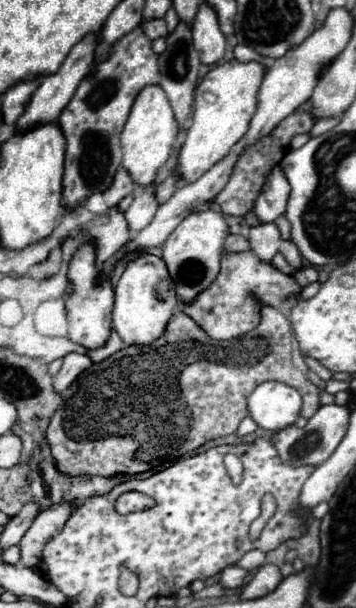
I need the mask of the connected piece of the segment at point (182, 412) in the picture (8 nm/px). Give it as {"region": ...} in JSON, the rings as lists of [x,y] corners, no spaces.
{"region":[[[262,306],[260,310],[260,324],[250,330],[248,334],[242,334],[234,340],[226,340],[226,342],[218,342],[218,340],[212,340],[188,314],[174,314],[166,326],[166,332],[160,340],[156,340],[150,348],[148,346],[128,346],[128,348],[122,348],[120,352],[116,352],[114,356],[106,358],[104,362],[98,362],[98,364],[92,364],[88,370],[84,370],[72,384],[70,388],[64,392],[64,400],[62,400],[62,406],[56,410],[54,418],[50,420],[50,426],[46,430],[46,440],[48,440],[48,446],[50,446],[50,452],[56,460],[56,466],[60,472],[68,474],[68,476],[104,476],[104,478],[110,478],[110,476],[116,476],[116,474],[140,474],[140,472],[146,472],[146,470],[158,470],[158,468],[164,468],[176,460],[180,460],[184,454],[188,452],[194,452],[196,448],[204,446],[206,442],[210,440],[216,440],[216,438],[222,438],[222,436],[228,436],[228,434],[234,434],[240,420],[246,418],[246,398],[248,394],[262,382],[266,380],[276,380],[276,382],[282,382],[282,384],[288,384],[296,390],[300,390],[302,398],[304,398],[304,410],[302,410],[302,416],[308,420],[314,416],[314,412],[320,408],[320,390],[300,372],[292,366],[290,362],[290,340],[292,340],[292,334],[290,334],[290,322],[288,318],[278,310],[278,308],[272,308],[272,306]]]}

